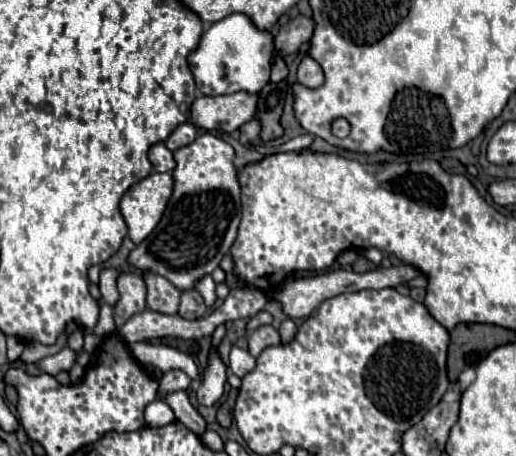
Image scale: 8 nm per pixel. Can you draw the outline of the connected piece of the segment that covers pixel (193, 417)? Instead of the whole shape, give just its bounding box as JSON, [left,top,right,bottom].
[166,391,206,437]

